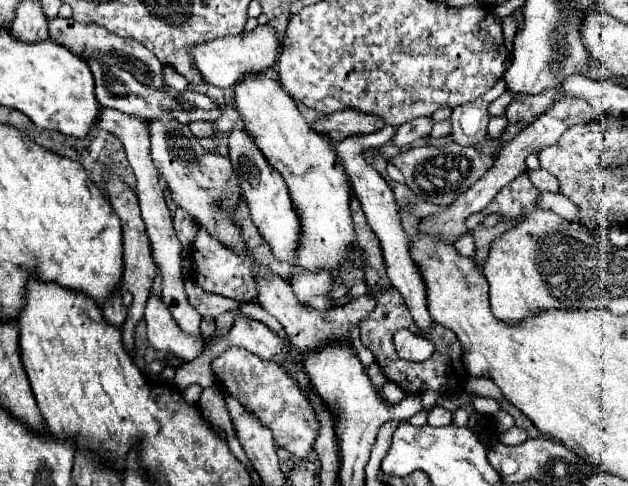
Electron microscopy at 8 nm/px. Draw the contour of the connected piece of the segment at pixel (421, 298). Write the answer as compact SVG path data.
M387 126L387 128L383 128L379 132L373 132L373 134L367 134L367 136L351 136L351 138L339 140L335 144L335 152L337 152L339 162L343 164L345 174L347 174L347 180L349 180L355 196L361 202L361 208L365 212L365 218L367 218L371 230L377 234L377 238L381 242L383 260L385 260L385 268L387 268L387 276L389 276L391 284L405 298L405 302L407 302L407 306L409 306L409 310L411 310L413 320L417 322L417 326L421 330L427 330L433 320L431 320L431 316L427 312L427 304L425 304L425 286L423 286L423 278L421 278L415 262L409 256L409 240L405 238L403 228L401 228L401 220L399 220L395 196L393 196L391 188L387 186L387 182L377 172L371 172L373 168L363 160L363 150L373 148L373 146L381 146L381 144L387 144L395 136L395 132L397 132L395 126Z

